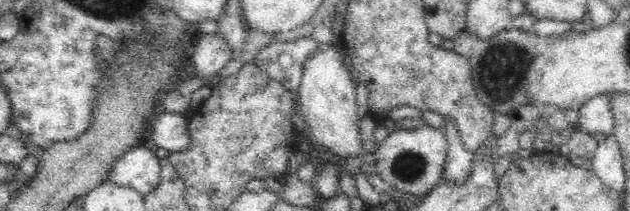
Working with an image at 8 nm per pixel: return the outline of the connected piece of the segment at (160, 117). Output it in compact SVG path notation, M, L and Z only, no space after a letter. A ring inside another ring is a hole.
M163 109L157 114L153 124L153 144L160 154L187 152L191 148L191 135L185 114L173 114Z

